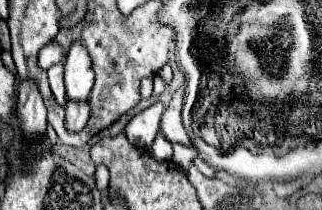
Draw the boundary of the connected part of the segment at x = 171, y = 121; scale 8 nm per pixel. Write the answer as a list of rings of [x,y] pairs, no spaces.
[[[177,91],[171,105],[165,109],[163,119],[161,119],[161,133],[173,145],[177,145],[177,143],[187,145],[189,143],[189,137],[187,137],[183,123],[181,123],[181,107],[183,107],[183,93]]]

